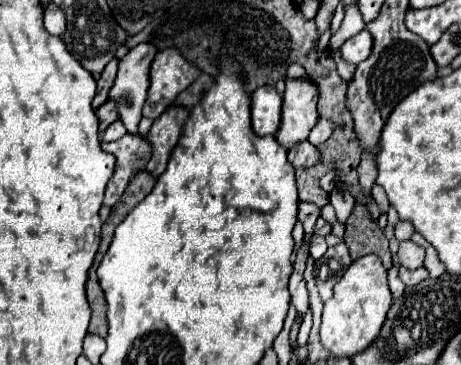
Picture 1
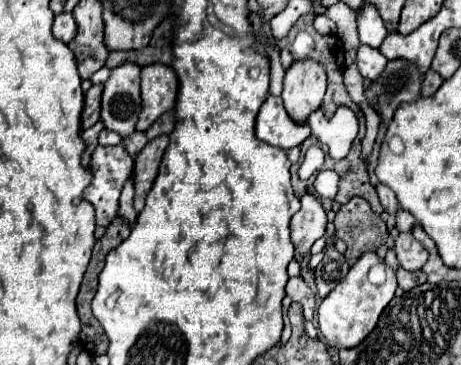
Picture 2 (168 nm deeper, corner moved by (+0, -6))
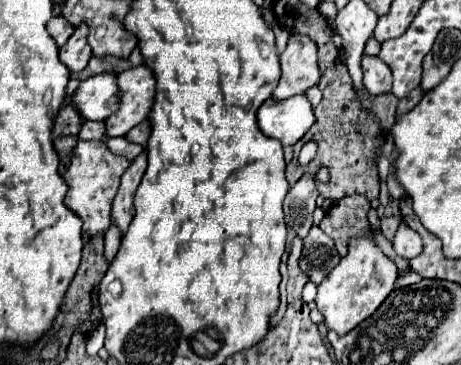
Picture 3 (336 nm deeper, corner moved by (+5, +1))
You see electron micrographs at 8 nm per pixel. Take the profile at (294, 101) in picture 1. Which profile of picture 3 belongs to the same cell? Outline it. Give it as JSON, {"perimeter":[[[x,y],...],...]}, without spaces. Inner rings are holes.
{"perimeter":[[[291,36],[285,52],[281,54],[283,78],[273,90],[275,100],[287,100],[305,94],[319,84],[321,72],[317,66],[317,44],[309,36]]]}

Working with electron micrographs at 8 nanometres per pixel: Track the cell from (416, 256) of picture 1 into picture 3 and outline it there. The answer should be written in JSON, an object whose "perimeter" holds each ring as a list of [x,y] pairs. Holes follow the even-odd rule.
{"perimeter":[[[401,222],[399,230],[397,230],[395,238],[393,238],[393,248],[395,248],[395,252],[397,252],[401,258],[411,260],[411,258],[415,258],[415,256],[423,250],[421,236],[419,236],[415,230],[411,230],[405,222]]]}

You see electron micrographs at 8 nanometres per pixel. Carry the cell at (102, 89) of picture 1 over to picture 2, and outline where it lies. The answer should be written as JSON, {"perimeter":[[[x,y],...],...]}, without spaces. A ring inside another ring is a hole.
{"perimeter":[[[92,85],[86,95],[84,95],[84,109],[80,117],[80,127],[88,129],[100,119],[100,95],[102,95],[102,85]]]}

